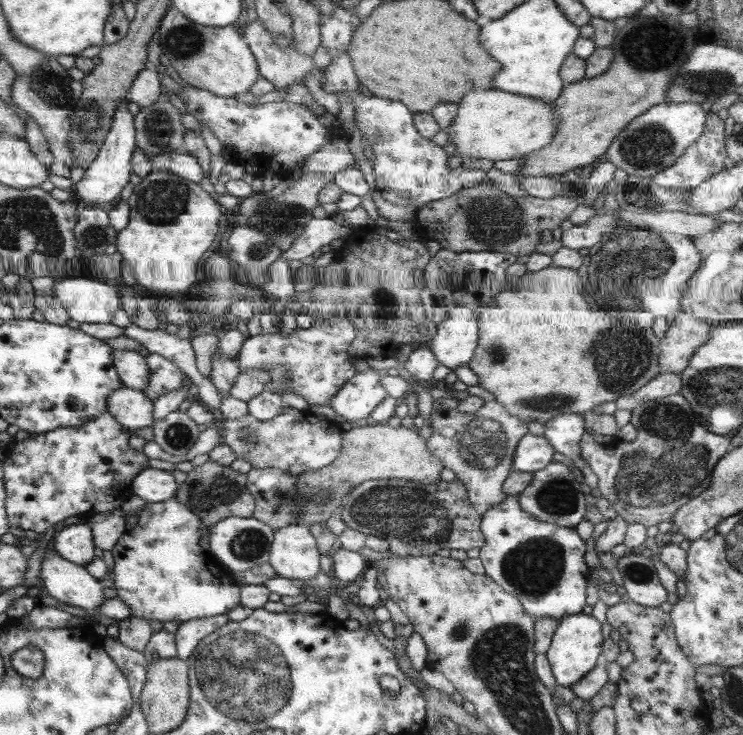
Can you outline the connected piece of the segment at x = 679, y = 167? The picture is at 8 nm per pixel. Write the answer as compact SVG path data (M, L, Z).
M709 112L707 124L708 127L705 128L703 135L685 150L684 155L677 159L674 164L671 164L669 168L665 168L664 171L651 178L657 186L687 193L688 190L696 187L699 183L703 183L705 179L723 169L723 160L727 158L725 140L723 140L723 119L719 120L717 114Z

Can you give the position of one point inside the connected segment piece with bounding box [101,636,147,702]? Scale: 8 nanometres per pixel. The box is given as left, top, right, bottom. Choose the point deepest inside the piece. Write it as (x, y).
(132, 664)

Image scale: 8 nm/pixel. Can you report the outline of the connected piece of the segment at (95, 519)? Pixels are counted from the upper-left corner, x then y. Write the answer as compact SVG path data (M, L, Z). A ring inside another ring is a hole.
M120 507L88 516L87 524L92 531L95 546L102 551L110 551L117 539L126 531L124 519L125 515Z

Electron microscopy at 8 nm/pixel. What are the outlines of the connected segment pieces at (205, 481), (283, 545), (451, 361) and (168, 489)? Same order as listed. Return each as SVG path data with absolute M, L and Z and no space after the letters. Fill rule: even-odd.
M208 460L186 472L185 480L178 486L174 499L188 505L207 527L228 516L249 518L255 511L255 500L247 487L246 474L233 471L229 466Z
M291 523L272 531L268 563L275 575L307 581L319 570L316 540L307 525Z
M457 306L437 325L437 334L430 340L428 349L438 364L452 371L470 362L478 342L475 314Z
M145 467L132 480L132 494L148 503L160 503L175 492L175 480L169 471Z

